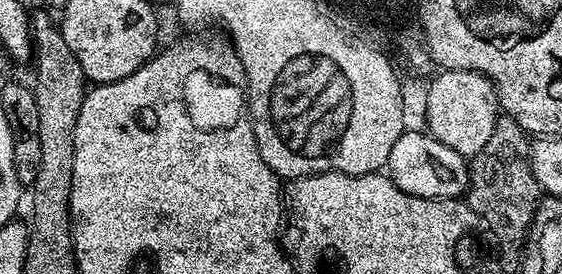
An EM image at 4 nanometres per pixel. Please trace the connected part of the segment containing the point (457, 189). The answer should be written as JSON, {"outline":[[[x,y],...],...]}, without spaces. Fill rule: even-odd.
{"outline":[[[406,130],[400,138],[396,138],[396,146],[392,146],[392,154],[388,154],[385,166],[390,181],[404,194],[429,200],[456,200],[465,197],[470,187],[470,165],[467,157],[444,146],[425,131],[422,132]]]}

